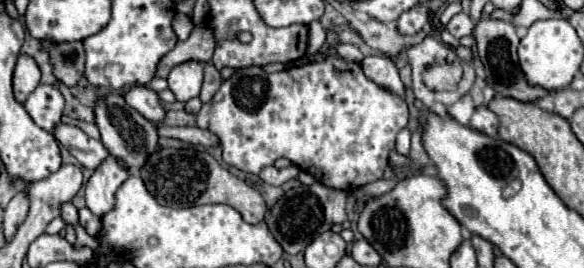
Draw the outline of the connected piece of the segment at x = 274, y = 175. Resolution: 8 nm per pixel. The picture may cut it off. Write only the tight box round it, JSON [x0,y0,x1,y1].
[259,165,300,185]

